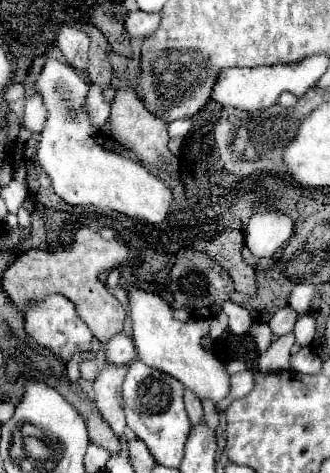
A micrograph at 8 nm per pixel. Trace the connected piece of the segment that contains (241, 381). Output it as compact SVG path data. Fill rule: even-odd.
M243 371L243 373L237 373L233 375L233 395L229 397L229 401L225 401L225 405L217 405L219 411L227 409L229 403L237 397L245 397L247 393L251 393L255 387L255 373L253 371Z

